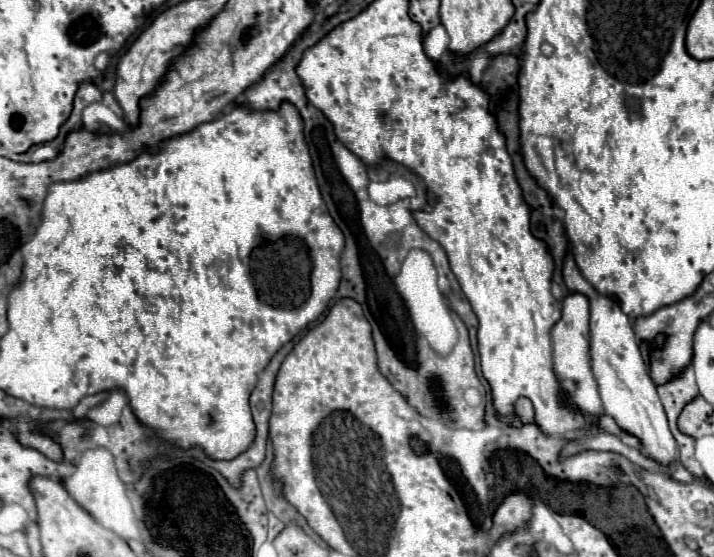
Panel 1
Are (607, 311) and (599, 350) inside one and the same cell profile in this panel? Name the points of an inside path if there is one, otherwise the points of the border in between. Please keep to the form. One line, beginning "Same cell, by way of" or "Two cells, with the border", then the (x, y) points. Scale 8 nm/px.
Same cell, by way of (597, 347)

